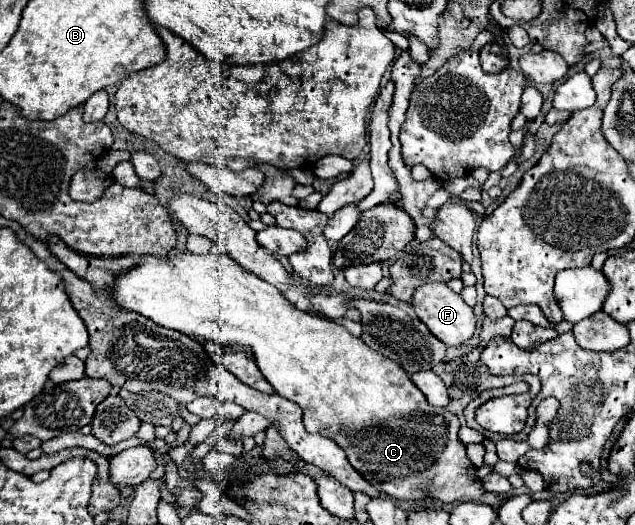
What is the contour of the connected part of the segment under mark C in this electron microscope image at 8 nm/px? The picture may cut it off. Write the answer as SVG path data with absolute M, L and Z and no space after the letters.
M182 252L182 254L176 254L174 258L162 258L162 256L156 256L156 254L142 254L140 256L140 262L136 266L132 266L130 270L118 274L110 286L110 290L106 290L108 296L114 300L114 304L120 308L120 310L130 310L130 312L138 312L150 320L154 320L156 324L164 326L164 328L172 328L172 330L178 330L182 334L188 334L200 342L204 340L216 340L220 344L240 344L240 346L248 346L252 348L254 356L256 356L256 364L260 368L260 372L264 374L264 378L272 384L274 392L278 392L280 396L296 402L302 412L304 412L304 428L308 432L318 432L326 438L332 438L336 442L340 442L340 448L346 452L348 456L348 462L374 486L378 488L380 492L392 496L392 498L398 498L398 500L404 500L404 502L416 502L420 506L440 506L440 504L462 504L462 502L480 502L486 494L484 490L484 484L480 478L476 478L476 466L468 460L466 456L466 446L460 442L458 438L458 418L444 410L444 408L434 408L428 404L426 396L416 388L416 384L410 380L408 372L404 372L396 362L392 362L390 358L378 354L376 350L368 348L364 344L362 338L354 338L342 324L334 322L334 320L326 320L326 318L318 318L318 316L312 316L312 314L306 314L302 310L298 310L294 304L290 304L286 300L286 296L270 282L258 278L256 274L248 272L244 266L240 266L236 260L232 260L228 254L214 254L214 252L208 252L208 254L192 254L192 252Z

